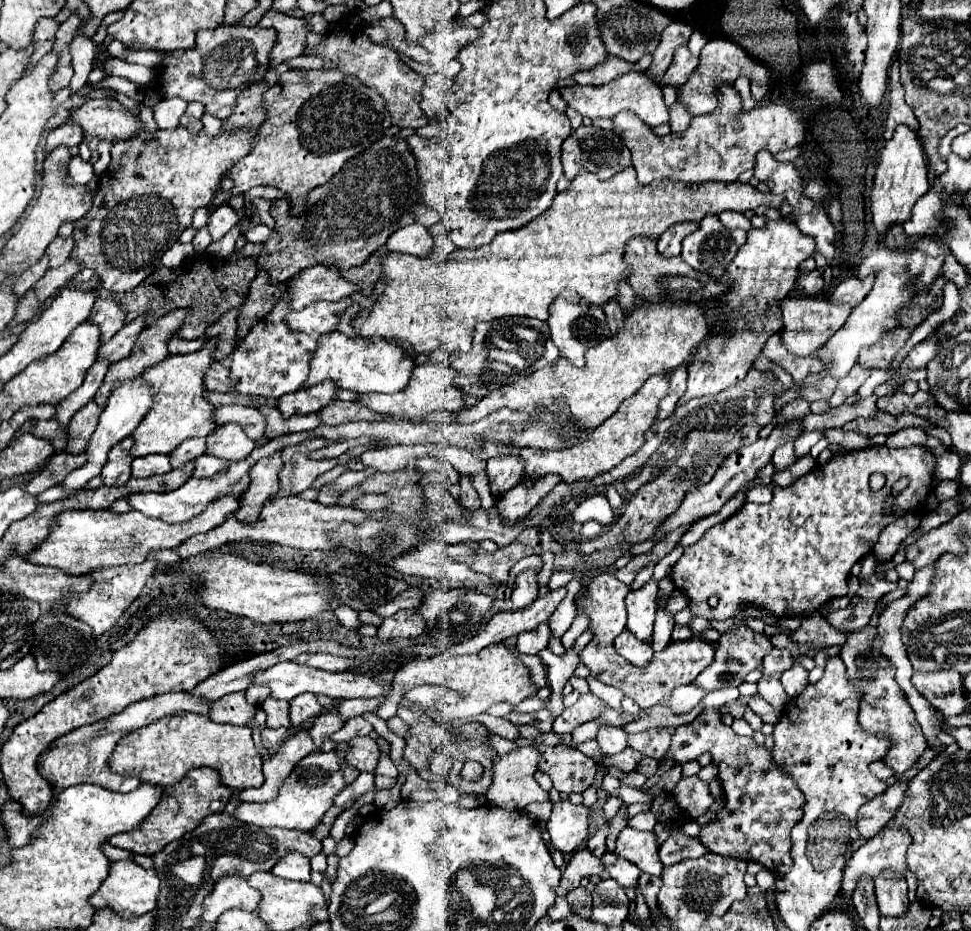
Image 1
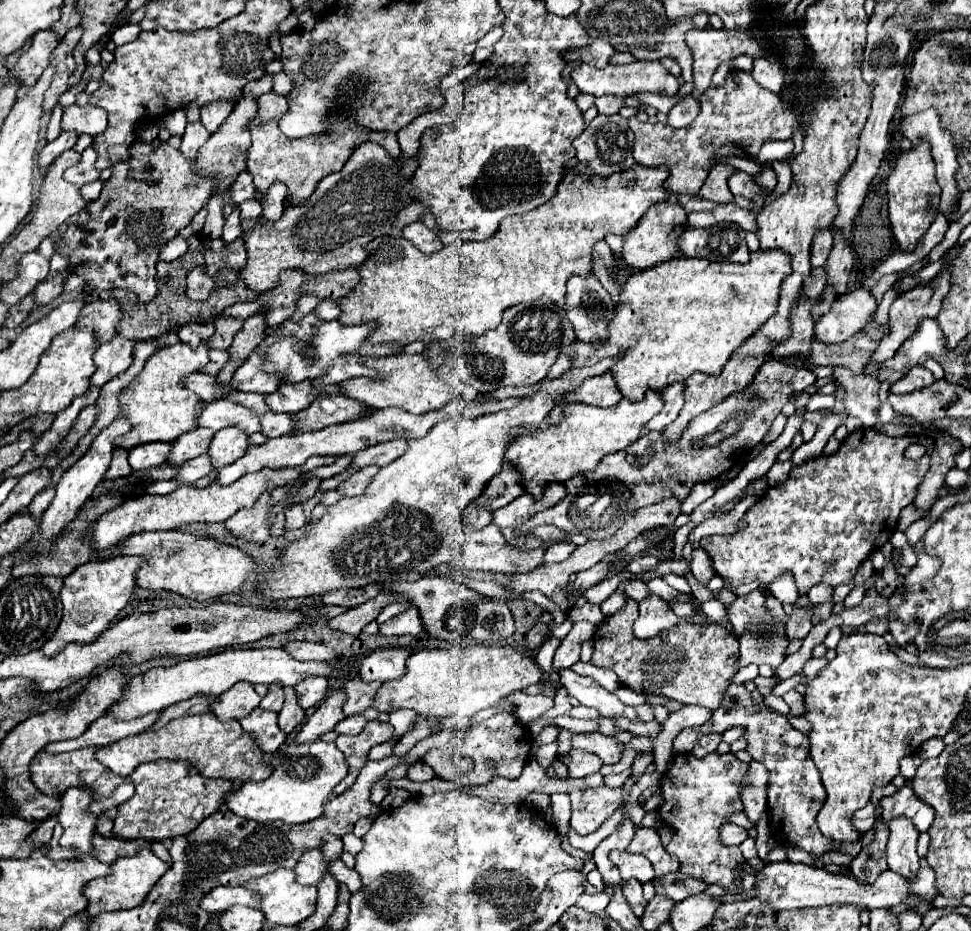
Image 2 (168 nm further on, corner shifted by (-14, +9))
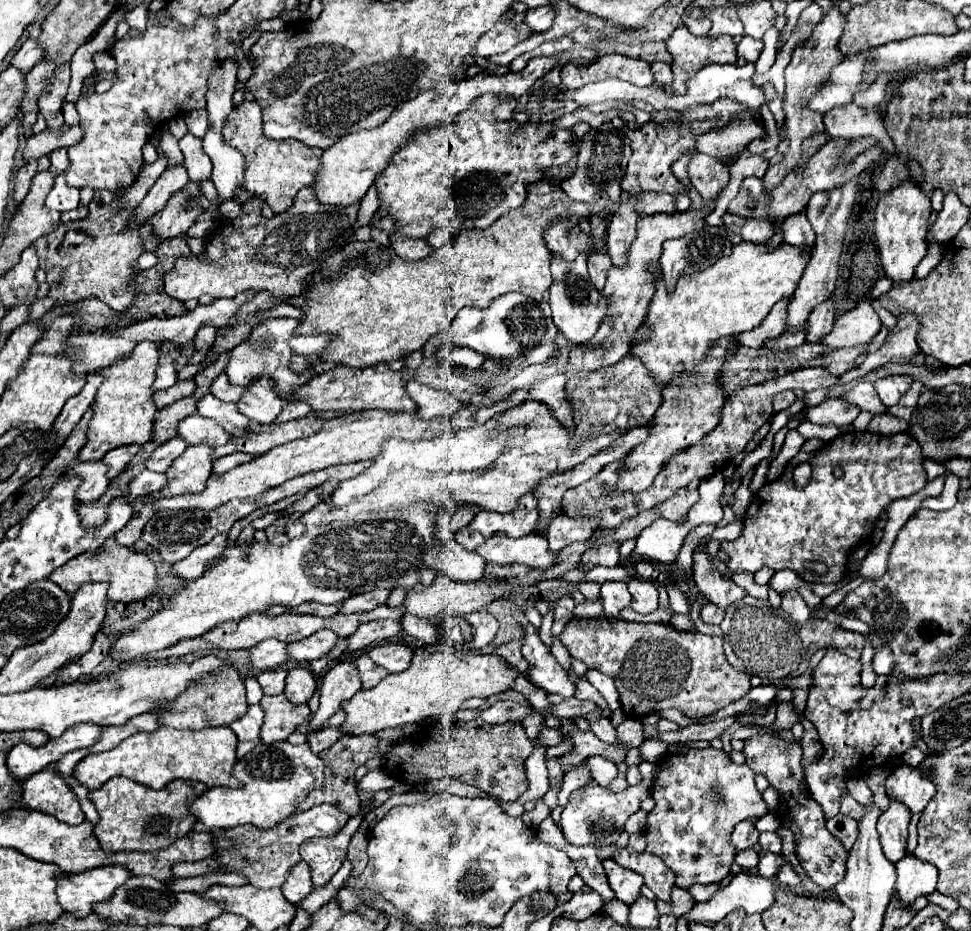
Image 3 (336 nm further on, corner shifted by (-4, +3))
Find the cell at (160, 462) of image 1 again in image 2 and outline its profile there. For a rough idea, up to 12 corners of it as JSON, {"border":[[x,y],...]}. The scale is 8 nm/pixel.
{"border":[[147,442],[129,450],[133,470],[165,464],[171,444]]}

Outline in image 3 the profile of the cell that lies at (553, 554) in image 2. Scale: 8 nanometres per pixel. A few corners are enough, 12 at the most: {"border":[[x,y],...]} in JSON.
{"border":[[557,516],[549,530],[549,550],[561,552],[573,542],[585,542],[597,520]]}

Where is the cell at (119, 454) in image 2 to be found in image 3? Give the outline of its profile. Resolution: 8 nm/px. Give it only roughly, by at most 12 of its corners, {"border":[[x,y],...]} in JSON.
{"border":[[77,462],[71,474],[83,478],[79,502],[97,500],[109,486],[109,468],[99,462]]}

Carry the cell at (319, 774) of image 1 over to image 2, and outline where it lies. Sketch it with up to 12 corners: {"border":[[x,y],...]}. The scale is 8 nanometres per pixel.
{"border":[[329,742],[265,754],[271,776],[225,806],[247,820],[303,824],[345,778]]}

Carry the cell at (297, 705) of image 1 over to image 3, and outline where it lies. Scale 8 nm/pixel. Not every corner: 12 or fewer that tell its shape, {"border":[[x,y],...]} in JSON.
{"border":[[307,668],[287,674],[285,696],[307,704],[317,684]]}

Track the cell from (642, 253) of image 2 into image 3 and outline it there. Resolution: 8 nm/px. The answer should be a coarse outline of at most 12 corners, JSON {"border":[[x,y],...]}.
{"border":[[675,196],[621,200],[607,228],[607,254],[625,268],[639,220],[677,212]]}

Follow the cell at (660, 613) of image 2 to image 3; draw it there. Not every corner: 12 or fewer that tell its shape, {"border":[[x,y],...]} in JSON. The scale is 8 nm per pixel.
{"border":[[635,580],[627,586],[635,612],[657,610],[657,584]]}

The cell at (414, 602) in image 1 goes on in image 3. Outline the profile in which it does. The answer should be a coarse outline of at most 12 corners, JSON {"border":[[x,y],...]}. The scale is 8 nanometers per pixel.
{"border":[[327,628],[289,644],[295,660],[323,658],[339,636]]}

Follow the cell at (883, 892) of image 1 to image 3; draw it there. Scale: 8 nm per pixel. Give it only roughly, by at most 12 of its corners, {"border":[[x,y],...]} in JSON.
{"border":[[895,800],[879,816],[883,854],[905,856],[911,812]]}

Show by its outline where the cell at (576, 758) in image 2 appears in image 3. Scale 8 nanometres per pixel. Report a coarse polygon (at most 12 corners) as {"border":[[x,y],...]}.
{"border":[[601,756],[585,760],[597,784],[605,786],[617,776],[617,766]]}

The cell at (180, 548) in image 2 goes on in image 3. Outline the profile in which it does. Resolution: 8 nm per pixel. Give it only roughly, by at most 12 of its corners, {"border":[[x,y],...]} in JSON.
{"border":[[115,538],[75,556],[51,576],[65,592],[109,582],[107,598],[159,594],[149,554]]}

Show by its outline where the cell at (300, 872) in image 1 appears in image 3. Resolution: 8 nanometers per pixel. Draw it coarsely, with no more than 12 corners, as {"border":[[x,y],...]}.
{"border":[[301,860],[281,886],[293,904],[313,890],[307,862]]}

